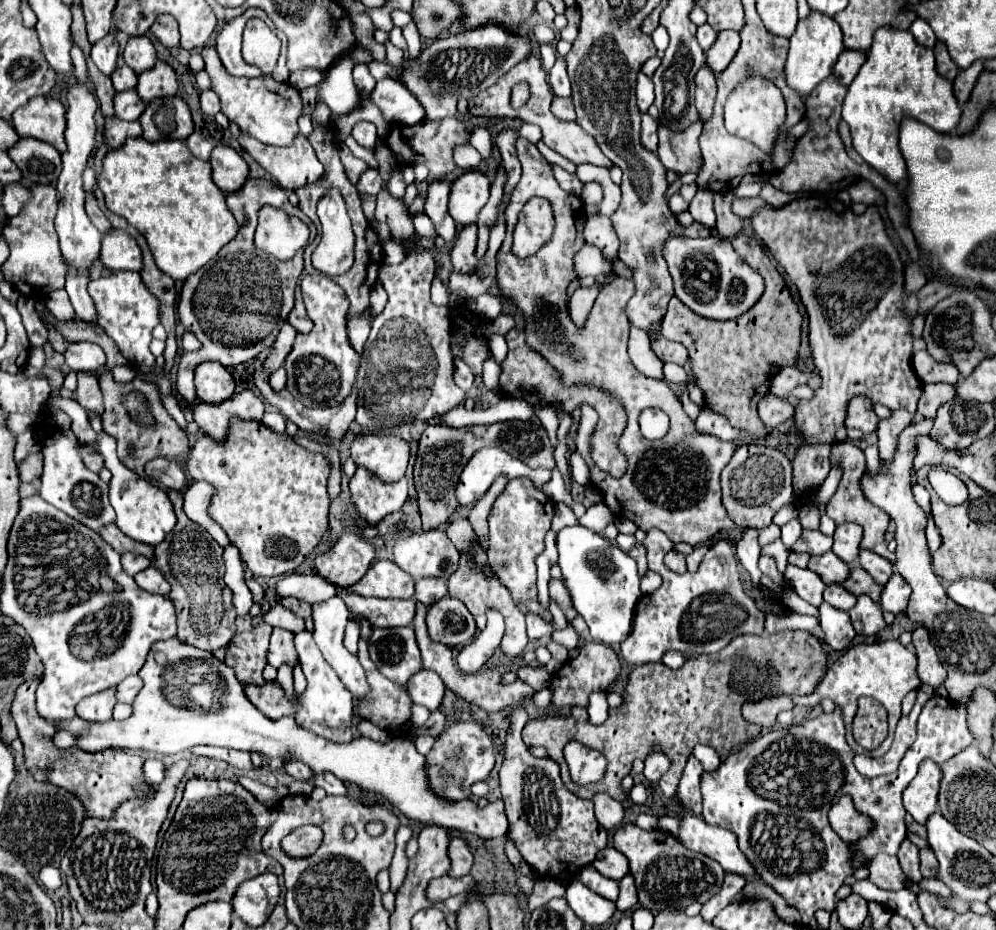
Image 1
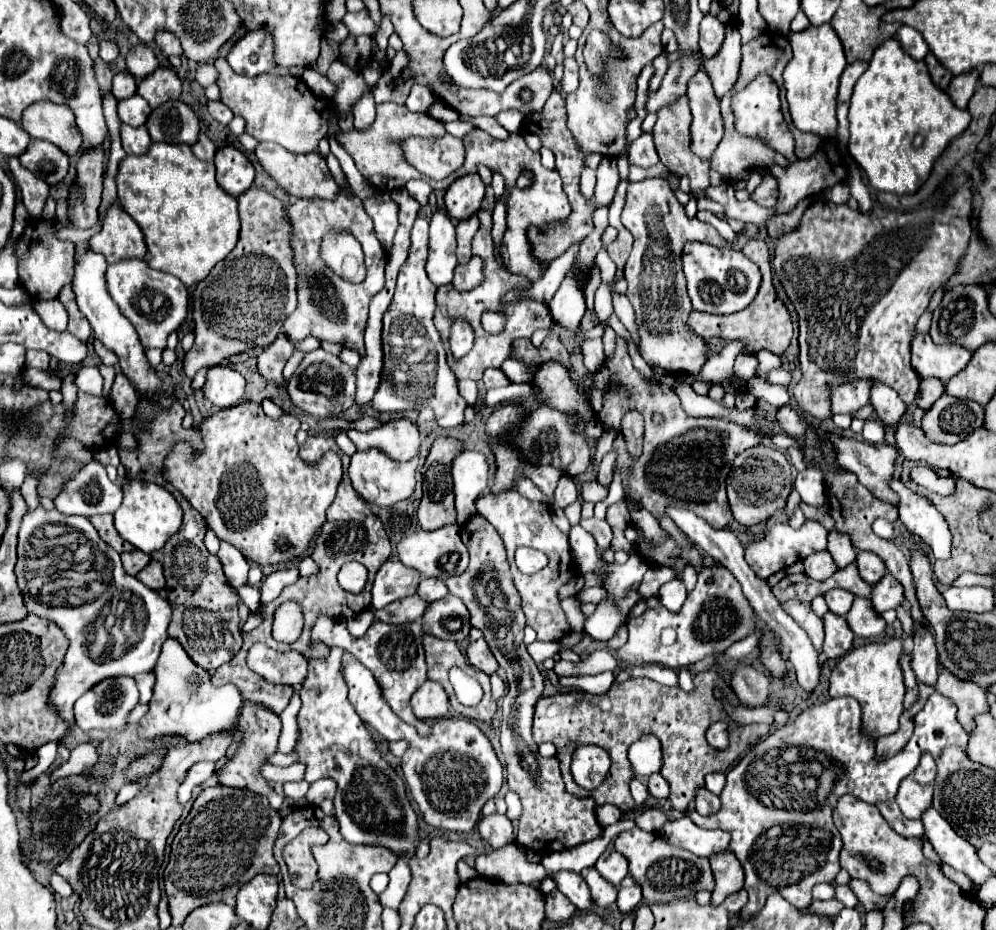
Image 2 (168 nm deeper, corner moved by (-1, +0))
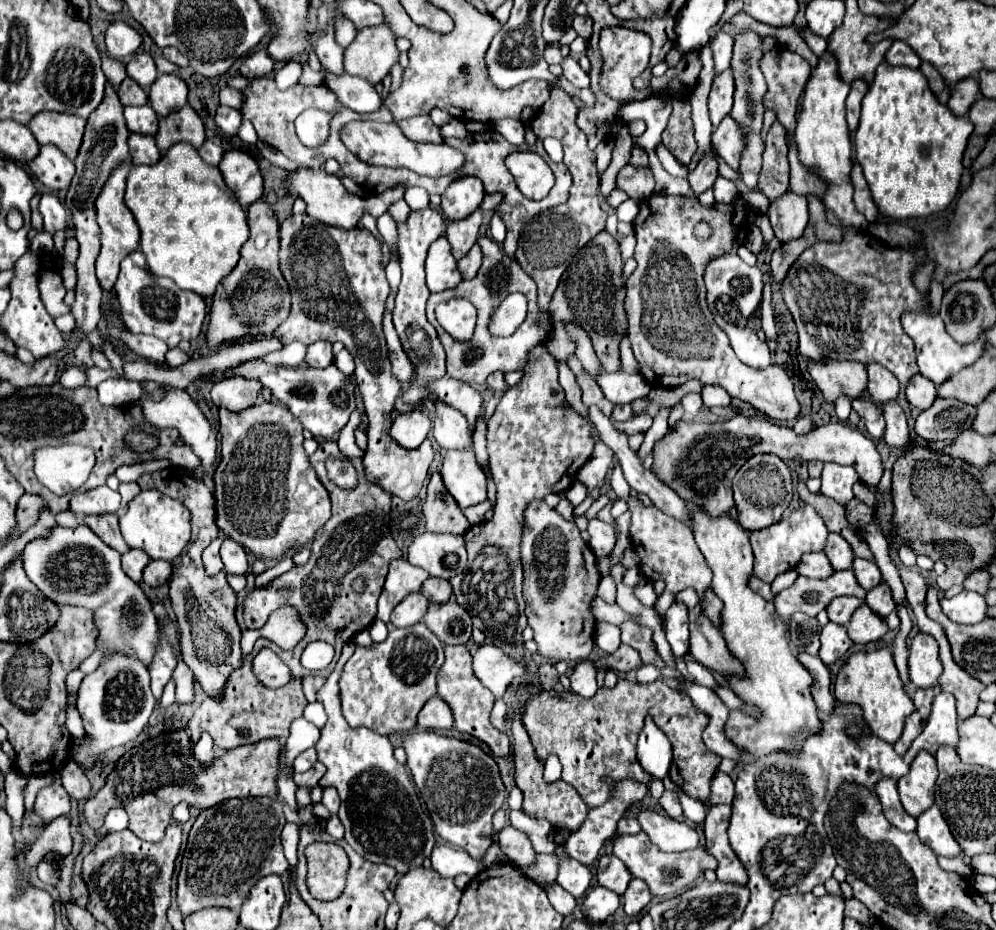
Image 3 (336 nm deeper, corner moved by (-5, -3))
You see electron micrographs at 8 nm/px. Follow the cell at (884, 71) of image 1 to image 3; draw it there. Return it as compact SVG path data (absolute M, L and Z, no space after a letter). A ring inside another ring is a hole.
M882 61L876 69L866 97L862 99L860 125L854 135L856 161L862 165L864 177L878 209L898 219L928 217L932 213L944 211L958 193L962 177L962 153L972 129L974 125L968 121L968 117L958 117L946 105L938 103L920 69L890 67L886 61ZM922 147L928 147L926 157L922 157L920 153Z

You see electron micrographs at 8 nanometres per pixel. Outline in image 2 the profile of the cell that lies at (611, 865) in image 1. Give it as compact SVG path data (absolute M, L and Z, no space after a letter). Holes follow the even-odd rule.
M606 850L606 852L598 858L598 862L596 862L594 868L596 868L596 870L600 872L600 876L606 878L610 884L618 886L618 884L624 880L624 876L628 874L628 860L626 860L622 854L618 854L616 850Z

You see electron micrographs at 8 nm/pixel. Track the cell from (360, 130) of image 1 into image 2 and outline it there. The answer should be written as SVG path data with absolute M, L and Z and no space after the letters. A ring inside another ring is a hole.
M364 92L362 98L352 106L352 116L354 116L354 126L358 130L364 130L374 122L376 104L374 104L374 96L370 92Z

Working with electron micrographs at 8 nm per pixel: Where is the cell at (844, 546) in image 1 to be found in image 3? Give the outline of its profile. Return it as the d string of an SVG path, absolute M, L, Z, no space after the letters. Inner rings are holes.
M830 533L824 553L828 555L828 559L830 559L830 563L832 563L832 567L836 571L852 567L854 553L852 553L852 549L850 549L850 545L848 545L848 541L844 537L840 537L836 533Z

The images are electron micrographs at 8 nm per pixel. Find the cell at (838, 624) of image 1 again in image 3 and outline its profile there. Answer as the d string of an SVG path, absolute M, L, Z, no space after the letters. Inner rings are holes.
M832 621L822 627L820 641L822 641L820 659L826 665L832 665L834 661L838 661L852 647L852 639L848 637L846 627L844 625L836 625Z

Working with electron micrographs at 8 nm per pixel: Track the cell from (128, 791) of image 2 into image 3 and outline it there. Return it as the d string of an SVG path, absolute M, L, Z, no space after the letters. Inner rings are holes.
M122 807L110 809L108 815L106 815L104 827L106 827L108 831L120 831L120 829L126 829L126 827L128 827L128 815L126 815L126 811L124 811Z

